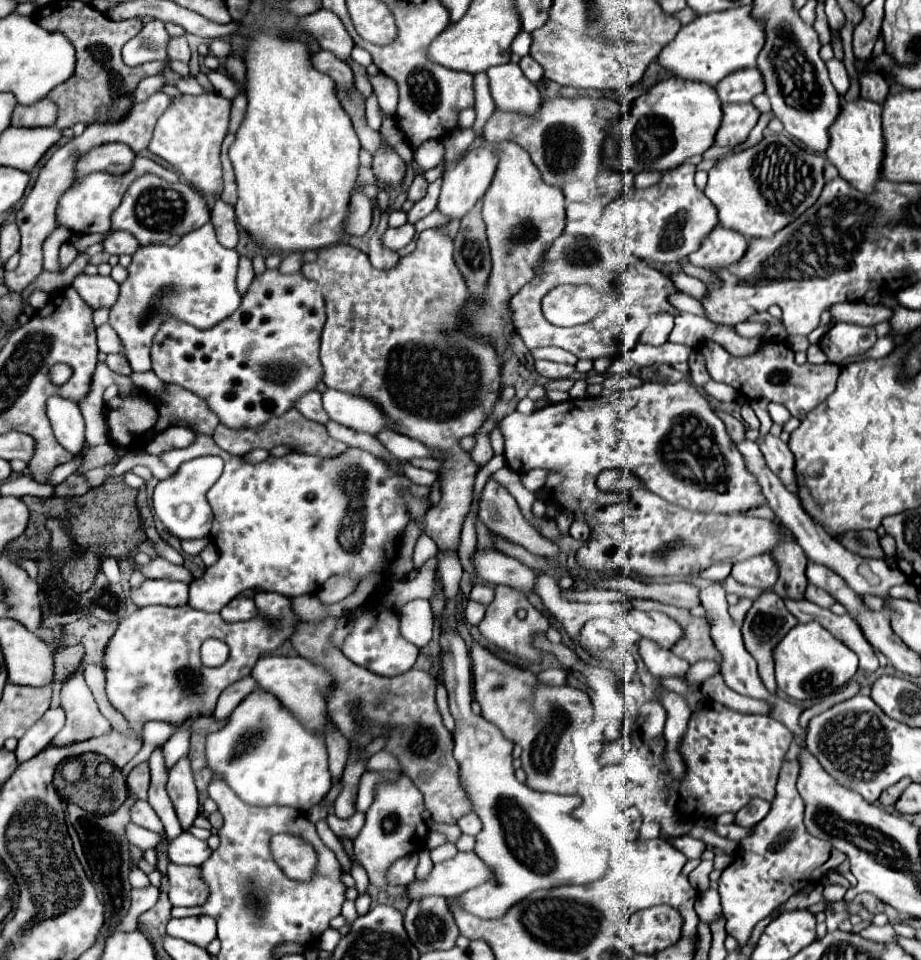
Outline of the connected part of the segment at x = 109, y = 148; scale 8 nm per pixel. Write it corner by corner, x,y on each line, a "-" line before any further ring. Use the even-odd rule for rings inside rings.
105,143
93,147
89,153
77,159
75,163
75,185
79,179
97,173
97,171
111,171
115,165
121,165
121,173
131,167
135,153
123,143

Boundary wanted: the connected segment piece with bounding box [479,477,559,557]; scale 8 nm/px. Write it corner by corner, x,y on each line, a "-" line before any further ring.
489,477
485,489
483,489
483,495
481,495
481,501
479,501
479,519
489,527
489,531
493,531
495,535
511,541
511,543
517,543
521,547
525,547
529,553
533,555
541,555
541,557
553,557
559,553
559,547
555,543
551,543
549,539
545,539
541,533
537,533
535,529
531,529
531,525
527,525
527,521
523,521
523,515
519,511
519,505
515,501
515,497
499,483
495,481
493,477

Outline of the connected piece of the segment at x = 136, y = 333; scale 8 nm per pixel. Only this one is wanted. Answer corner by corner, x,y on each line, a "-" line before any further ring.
211,223
187,233
177,245
141,245
133,253
133,261
127,267
129,277
121,283
119,301
109,315
109,325
121,337
133,371
151,369
151,343
167,317
197,329
209,329
239,307
237,259
239,253
235,249
227,249
217,241

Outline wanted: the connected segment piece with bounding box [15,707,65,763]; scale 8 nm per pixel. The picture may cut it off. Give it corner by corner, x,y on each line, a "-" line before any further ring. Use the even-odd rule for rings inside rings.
61,707
57,709
49,709
31,729
29,733
25,733
23,739
19,739
19,745
15,749
17,755
17,763
25,763
31,757
35,757
35,753
43,751
47,747
47,743
63,729
65,725
65,713

